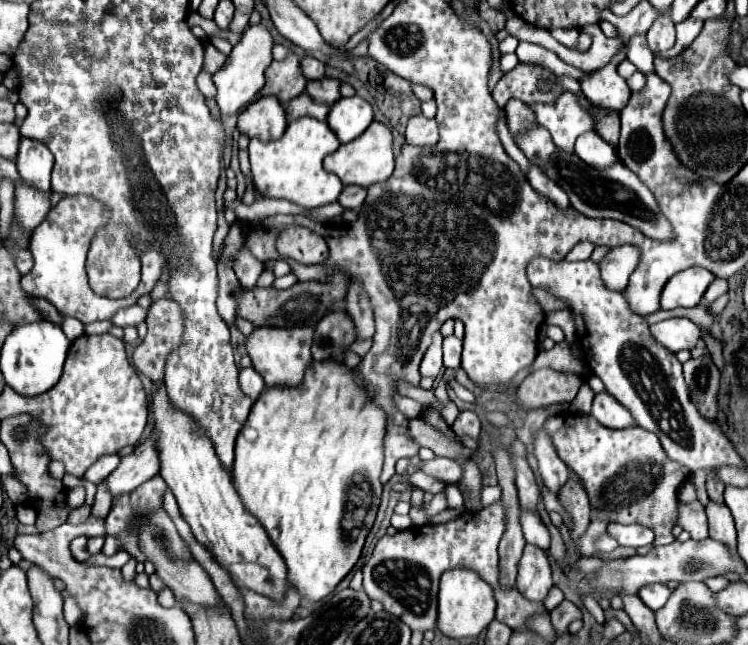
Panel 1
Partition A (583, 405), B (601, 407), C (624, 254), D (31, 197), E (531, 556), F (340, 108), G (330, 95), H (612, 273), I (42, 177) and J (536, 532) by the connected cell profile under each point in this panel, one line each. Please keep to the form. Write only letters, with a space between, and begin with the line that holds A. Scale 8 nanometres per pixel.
A
B
C H
D
E
F
G
I
J

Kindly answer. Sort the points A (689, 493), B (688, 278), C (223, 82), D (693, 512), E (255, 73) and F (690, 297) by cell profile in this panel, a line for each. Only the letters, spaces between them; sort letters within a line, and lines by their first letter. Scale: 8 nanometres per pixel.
A
B F
C E
D

